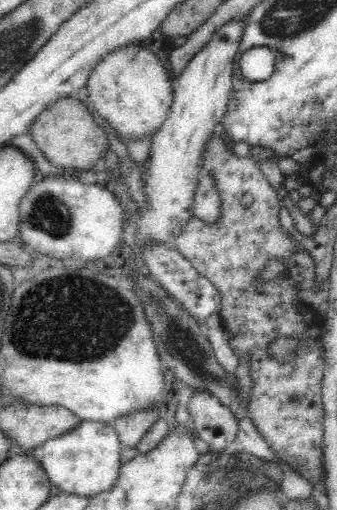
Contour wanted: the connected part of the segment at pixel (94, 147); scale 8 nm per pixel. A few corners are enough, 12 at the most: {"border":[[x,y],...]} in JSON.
{"border":[[83,95],[31,125],[52,166],[89,171],[109,152]]}

